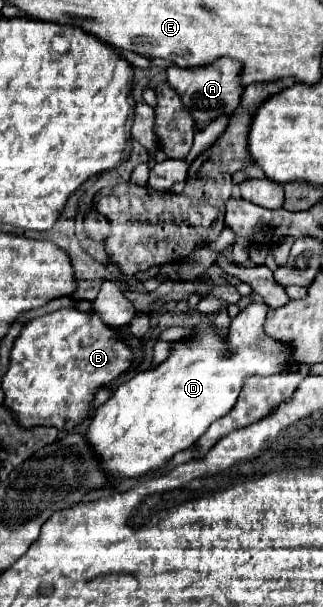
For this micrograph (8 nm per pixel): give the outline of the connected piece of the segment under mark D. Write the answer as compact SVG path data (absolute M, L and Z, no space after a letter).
M250 303L242 313L238 313L232 319L228 339L220 339L214 333L212 321L204 317L202 323L194 327L194 335L190 339L172 345L170 357L164 363L134 375L130 381L120 385L104 405L96 409L84 437L86 441L90 441L94 453L102 457L102 465L106 473L110 473L110 477L114 477L118 485L124 479L136 479L146 473L162 469L178 451L184 451L194 441L198 441L212 421L226 415L234 407L238 393L242 389L242 379L254 375L262 375L262 377L276 375L286 369L290 361L290 349L288 345L264 335L266 311L268 307L264 303Z

